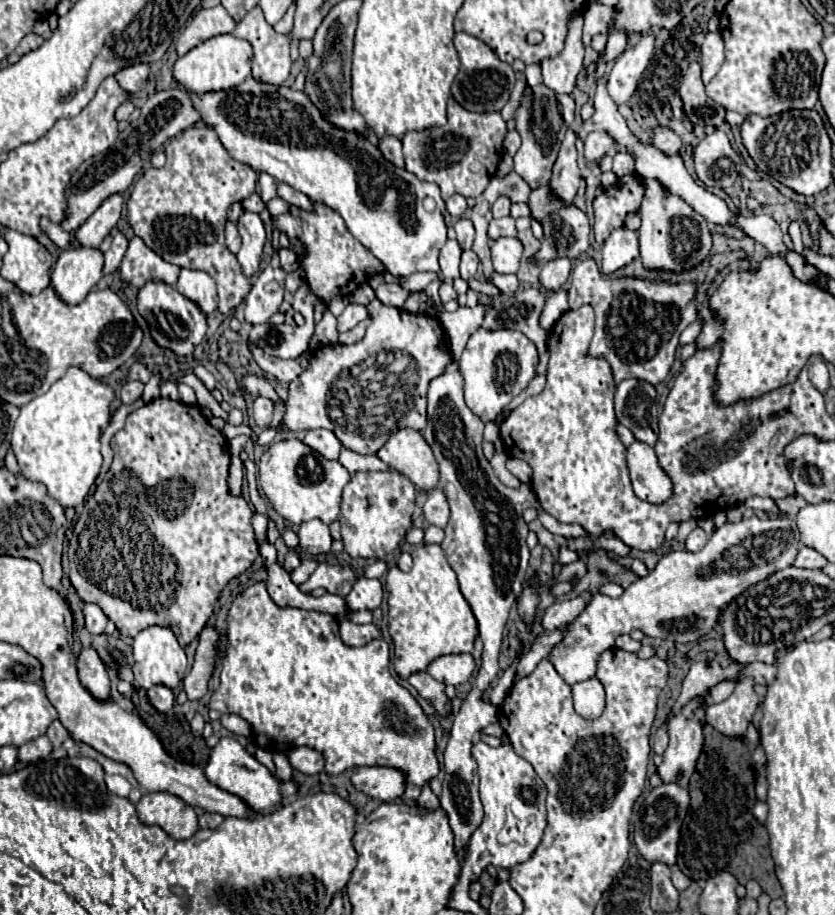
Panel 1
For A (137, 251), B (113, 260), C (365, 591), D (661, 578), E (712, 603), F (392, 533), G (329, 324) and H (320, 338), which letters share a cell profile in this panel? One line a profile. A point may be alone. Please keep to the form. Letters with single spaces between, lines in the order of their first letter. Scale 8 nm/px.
A
B
C
D E
F
G H

